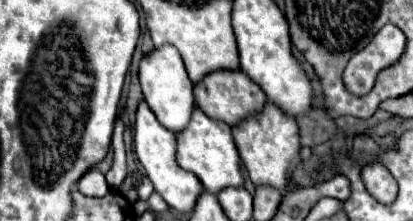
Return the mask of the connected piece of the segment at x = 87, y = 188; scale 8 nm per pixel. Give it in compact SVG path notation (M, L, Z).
M98 168L88 170L88 172L78 180L76 186L78 186L78 190L80 190L84 196L96 196L96 198L100 198L100 196L104 196L104 194L110 192L104 174L102 174Z

